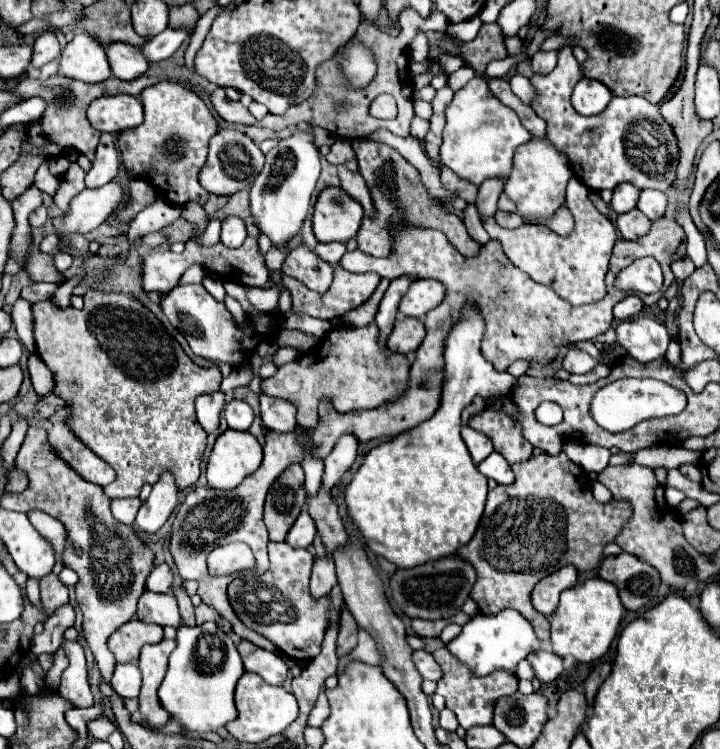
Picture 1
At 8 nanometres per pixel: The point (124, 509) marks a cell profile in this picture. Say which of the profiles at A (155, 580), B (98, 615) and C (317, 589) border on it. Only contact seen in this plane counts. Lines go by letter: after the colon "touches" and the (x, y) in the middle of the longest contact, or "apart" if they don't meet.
A: apart
B: touches (114, 516)
C: apart

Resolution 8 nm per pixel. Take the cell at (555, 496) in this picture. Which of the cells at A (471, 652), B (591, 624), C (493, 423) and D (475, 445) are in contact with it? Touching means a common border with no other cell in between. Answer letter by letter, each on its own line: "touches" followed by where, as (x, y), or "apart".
A: touches (522, 615)
B: touches (549, 630)
C: touches (521, 461)
D: apart

